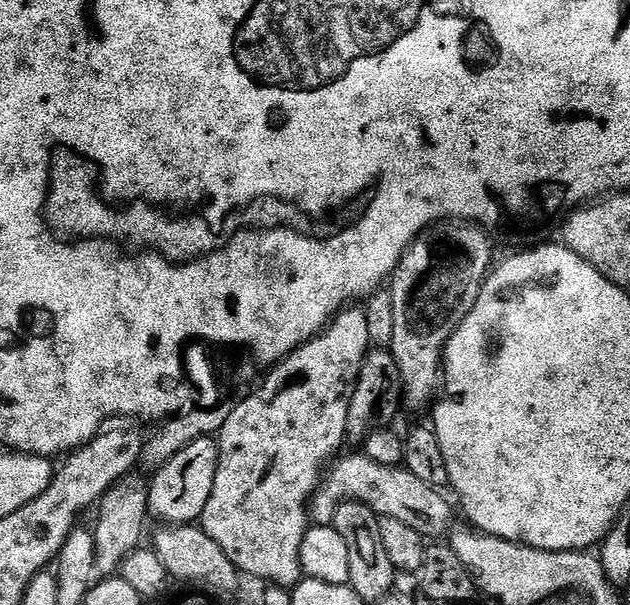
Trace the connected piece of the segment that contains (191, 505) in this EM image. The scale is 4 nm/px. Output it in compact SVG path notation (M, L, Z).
M212 437L198 438L178 451L151 476L152 481L147 486L148 513L171 526L187 526L197 522L213 489L218 455L219 444Z

